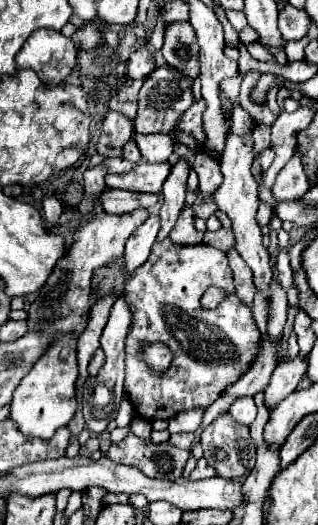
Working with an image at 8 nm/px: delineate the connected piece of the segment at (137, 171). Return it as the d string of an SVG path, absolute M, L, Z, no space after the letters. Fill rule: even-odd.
M140 162L136 168L132 168L126 174L108 174L106 184L110 188L120 190L132 190L132 192L162 192L162 184L166 176L170 174L170 162L164 164L150 164Z

